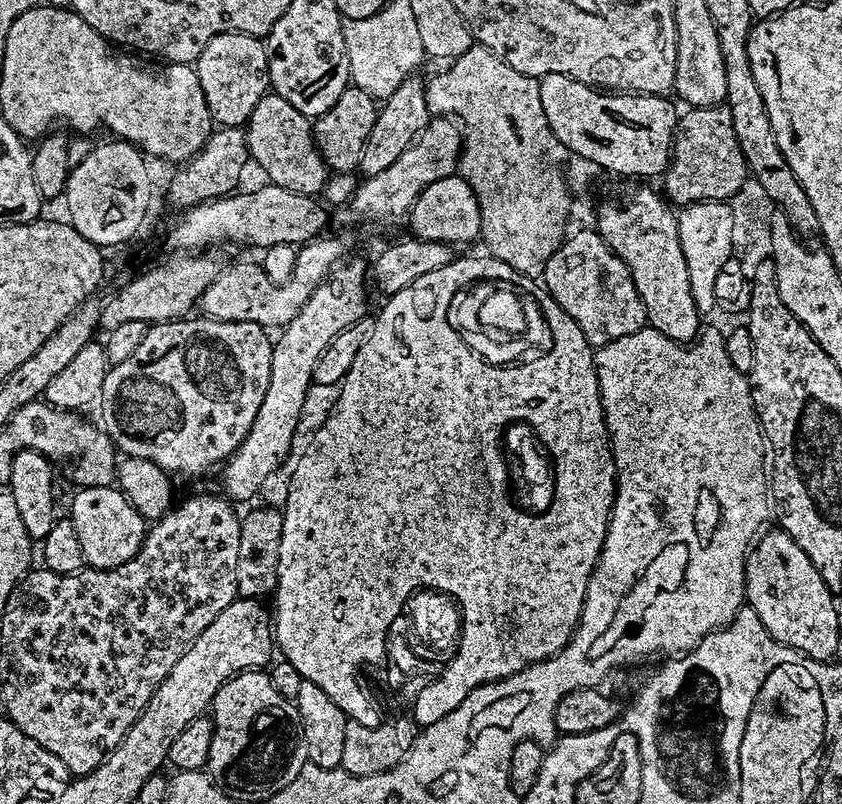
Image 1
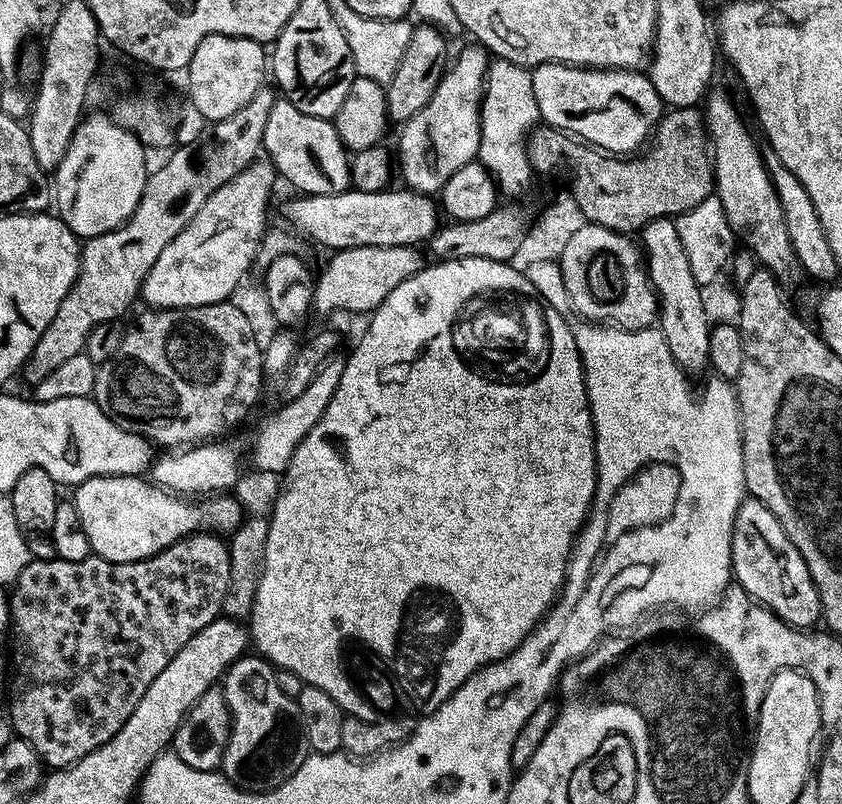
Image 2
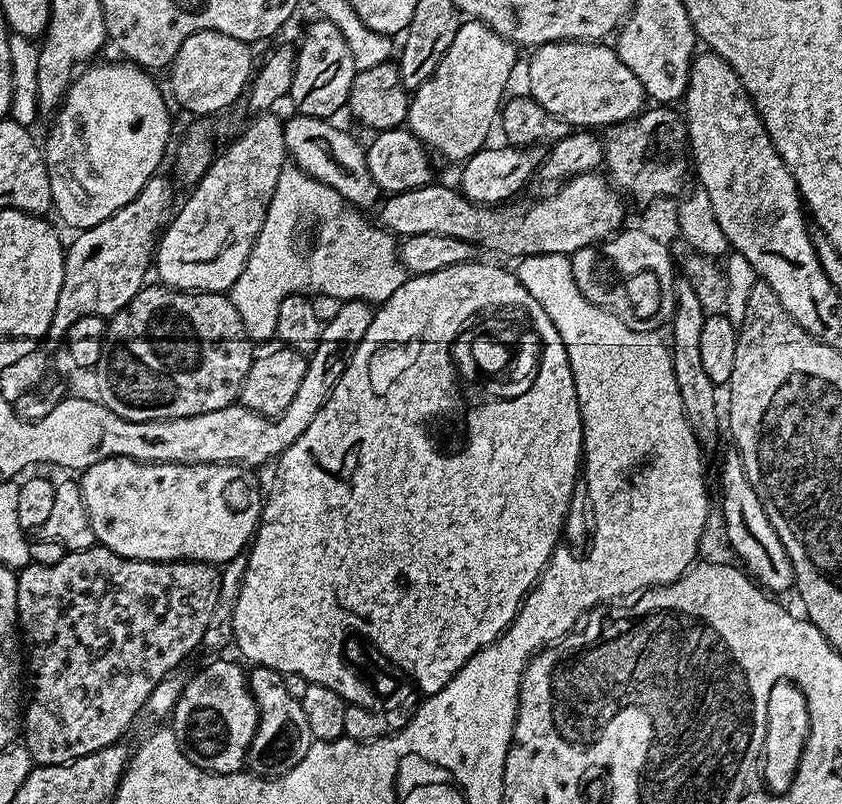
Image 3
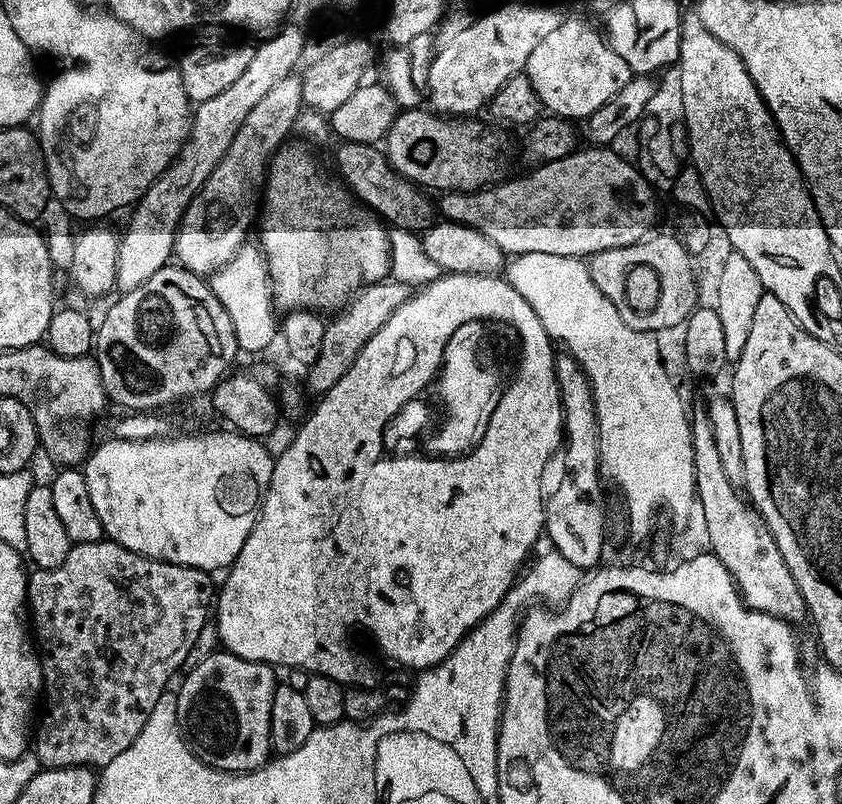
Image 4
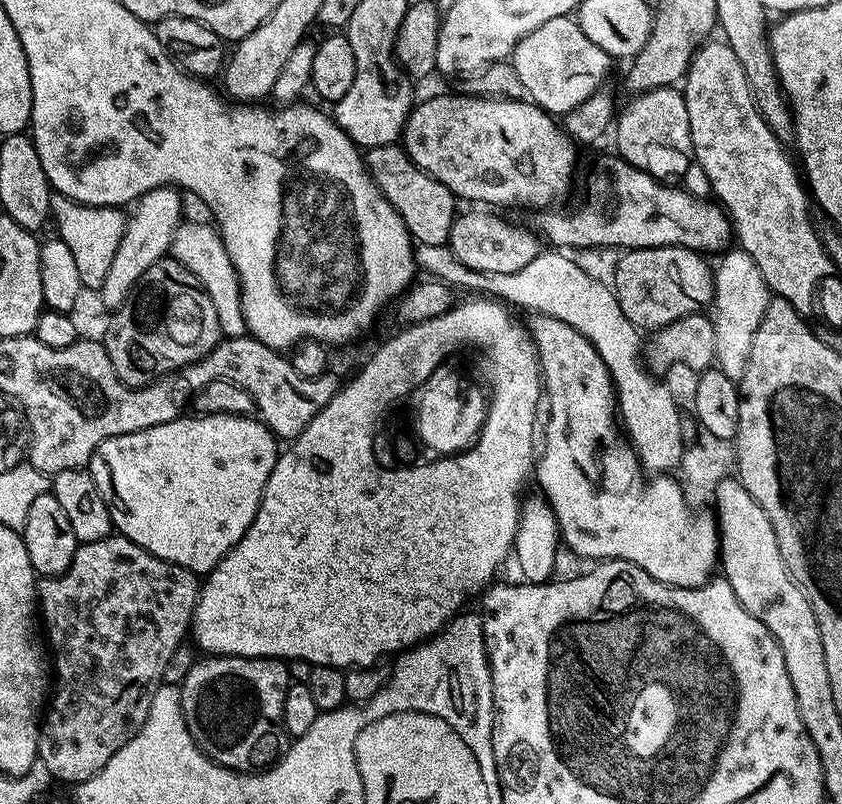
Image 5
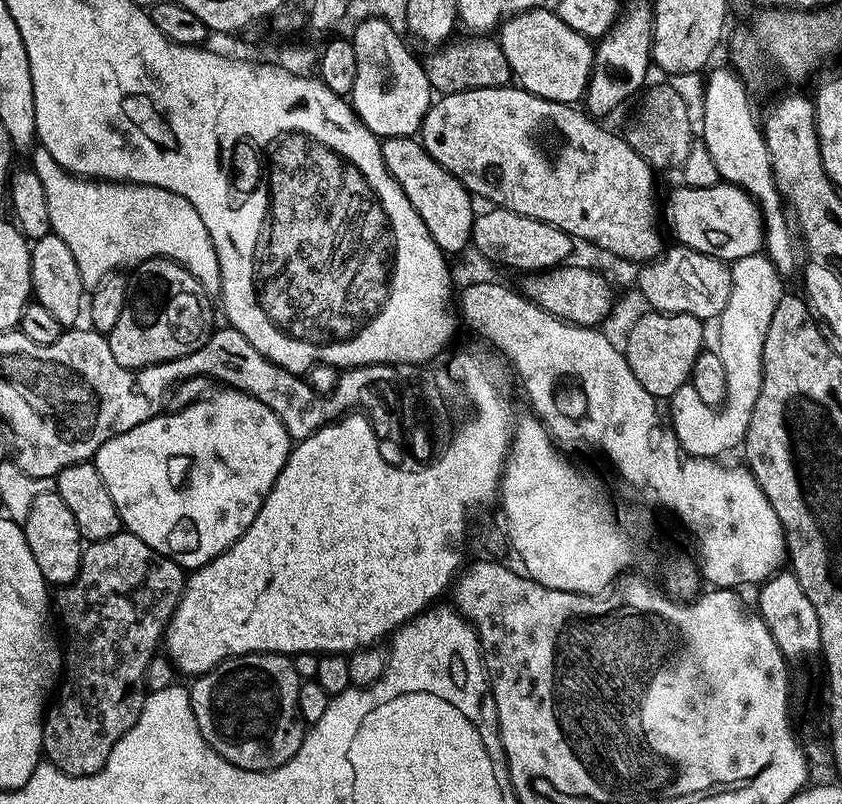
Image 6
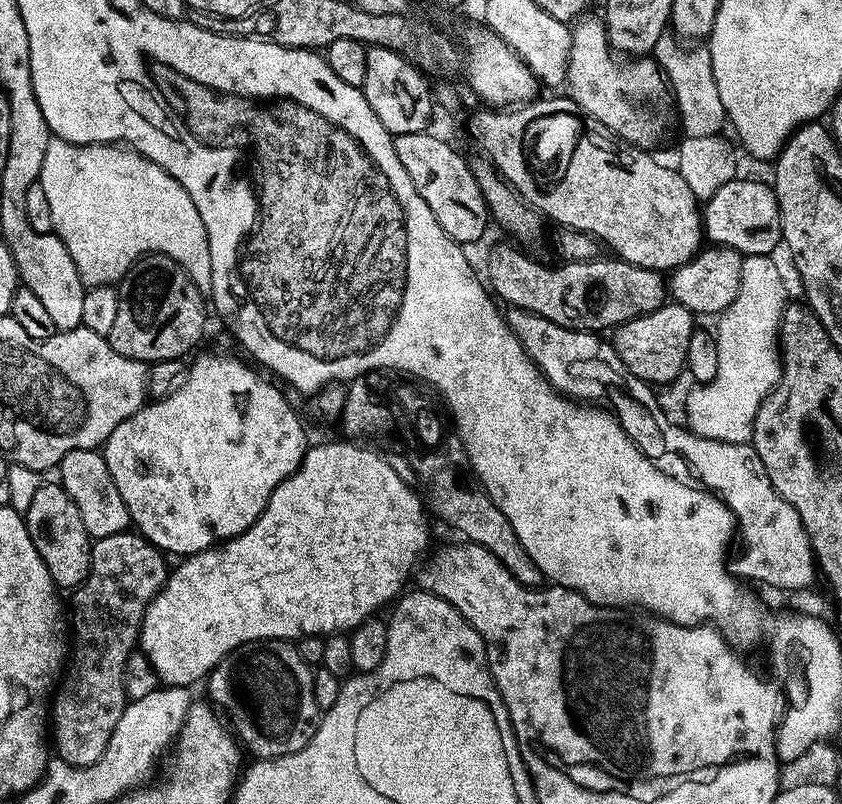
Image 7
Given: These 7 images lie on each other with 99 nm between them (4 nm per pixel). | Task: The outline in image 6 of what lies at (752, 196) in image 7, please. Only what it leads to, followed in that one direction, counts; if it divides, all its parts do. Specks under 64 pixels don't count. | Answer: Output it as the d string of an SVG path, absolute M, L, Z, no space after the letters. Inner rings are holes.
M719 182L705 189L679 186L668 196L668 201L662 204L662 220L670 231L676 235L675 243L684 245L690 250L698 250L707 256L713 256L725 262L738 258L750 258L757 255L764 247L764 213L756 205L756 199L746 194L738 186Z

